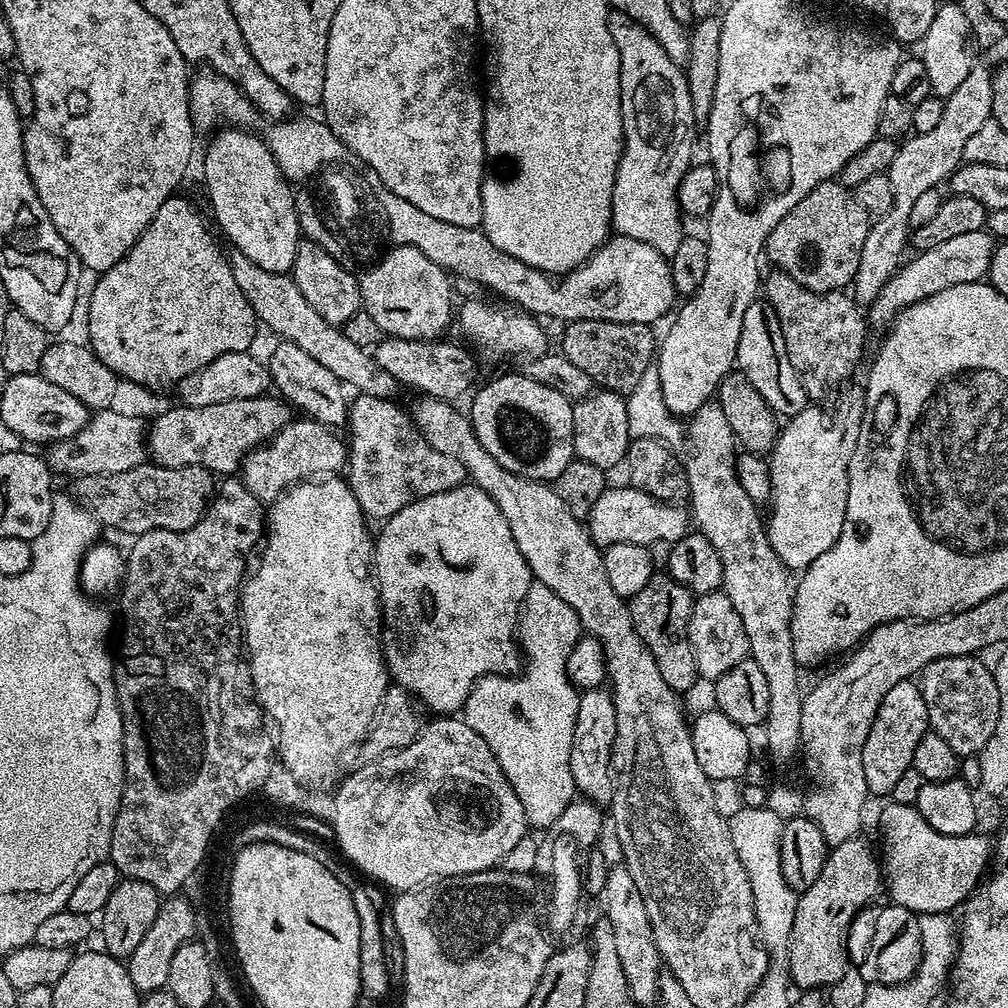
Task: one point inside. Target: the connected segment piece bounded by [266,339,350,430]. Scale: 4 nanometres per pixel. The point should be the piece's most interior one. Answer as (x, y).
(303, 382)

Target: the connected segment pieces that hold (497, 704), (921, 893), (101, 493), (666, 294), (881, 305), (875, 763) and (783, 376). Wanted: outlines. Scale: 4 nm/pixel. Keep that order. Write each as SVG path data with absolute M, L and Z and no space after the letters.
M539 582L533 583L532 589L526 594L524 604L520 607L520 618L518 621L518 647L522 653L522 667L518 674L493 674L484 676L481 680L477 680L475 686L470 690L470 694L466 698L466 702L462 709L462 718L468 723L470 730L477 732L486 742L486 746L490 746L490 750L494 754L494 758L498 762L502 774L506 774L506 778L510 782L514 794L518 794L518 798L522 802L522 810L526 814L529 825L531 825L533 829L551 829L555 819L563 813L563 810L577 795L576 783L570 774L570 746L574 742L574 726L576 725L576 715L578 714L580 692L576 685L568 679L566 662L570 658L574 646L579 642L581 635L582 629L580 627L578 614L576 614L575 611L554 592L554 590L548 589L546 585Z
M891 802L885 803L886 806L880 812L880 836L884 839L884 852L882 848L882 876L886 881L886 892L890 895L891 903L900 904L903 908L909 908L910 911L921 913L951 913L951 908L959 909L964 901L976 891L978 885L985 879L986 873L990 868L990 840L979 834L971 834L967 836L943 836L938 830L934 830L929 822L919 813L919 810L910 804L893 804Z
M145 462L119 474L81 476L75 481L74 494L103 527L110 526L129 536L154 529L181 532L194 526L207 508L213 495L211 479L211 473L202 467L189 464L162 467L155 462Z
M388 189L383 191L383 195L381 211L385 225L388 226L392 220L400 224L400 228L396 228L400 244L422 250L430 262L445 272L455 277L472 278L484 290L505 296L500 298L537 318L549 316L559 322L605 320L652 326L655 320L662 319L664 315L667 317L677 303L678 293L672 281L669 257L658 254L658 250L654 250L654 246L646 246L646 242L613 235L605 240L598 251L593 252L589 260L557 278L534 266L526 266L526 262L498 250L498 246L494 246L494 242L490 242L488 235L480 228L438 222L438 218L422 214L422 210L410 206L410 202L398 198L398 194Z
M973 230L971 234L949 238L925 252L916 252L913 260L911 257L901 264L900 269L890 278L890 282L882 286L882 294L878 294L878 298L874 298L874 302L867 305L866 319L869 325L873 329L887 329L905 308L938 294L938 290L946 290L950 286L981 283L988 275L993 251L992 233L987 230Z
M900 680L898 686L893 686L886 698L882 698L882 706L878 706L874 726L870 726L866 746L862 746L862 774L866 774L866 786L873 797L887 797L892 793L898 778L902 778L902 773L912 767L914 750L927 731L927 704L919 683Z
M757 298L746 310L746 318L742 318L742 334L738 338L738 350L736 351L736 364L744 377L762 394L762 398L769 404L780 418L791 418L797 416L801 410L809 407L810 401L808 391L802 386L800 376L790 366L790 354L786 354L786 338L782 338L782 326L778 326L778 314L763 299Z

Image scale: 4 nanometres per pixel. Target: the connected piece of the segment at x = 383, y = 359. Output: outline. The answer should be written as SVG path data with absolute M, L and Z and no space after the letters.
M397 336L386 338L376 345L374 358L386 374L390 374L405 389L417 388L425 397L456 402L460 395L477 383L476 360L460 344L451 344L448 338L435 340L407 340Z

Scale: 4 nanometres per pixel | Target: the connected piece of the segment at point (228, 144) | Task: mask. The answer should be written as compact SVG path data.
M230 126L217 131L212 138L204 152L204 184L208 187L208 204L212 207L217 226L224 231L225 238L232 243L231 247L246 254L254 266L262 266L262 270L267 272L291 273L294 254L298 254L302 239L293 185L282 174L268 143L257 133L255 136L252 130Z

